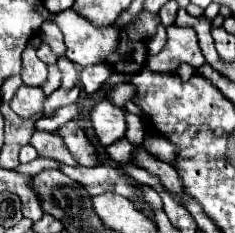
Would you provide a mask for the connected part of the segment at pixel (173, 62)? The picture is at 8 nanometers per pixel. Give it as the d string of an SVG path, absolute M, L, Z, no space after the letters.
M167 26L167 44L165 48L147 58L147 68L153 72L171 72L177 70L181 62L191 64L193 68L199 68L205 64L205 58L201 54L201 48L197 44L197 34L193 28L185 26Z

